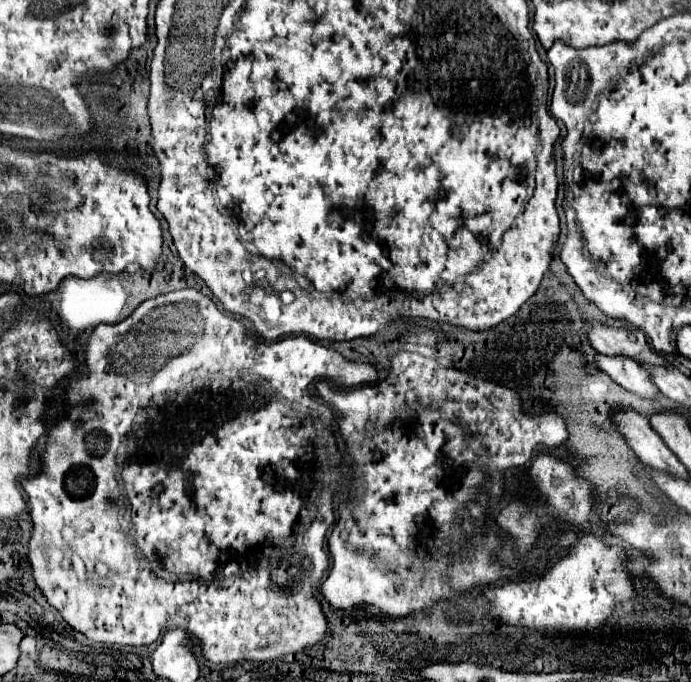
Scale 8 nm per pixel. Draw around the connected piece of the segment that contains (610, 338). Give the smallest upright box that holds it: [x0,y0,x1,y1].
[591,325,671,369]

